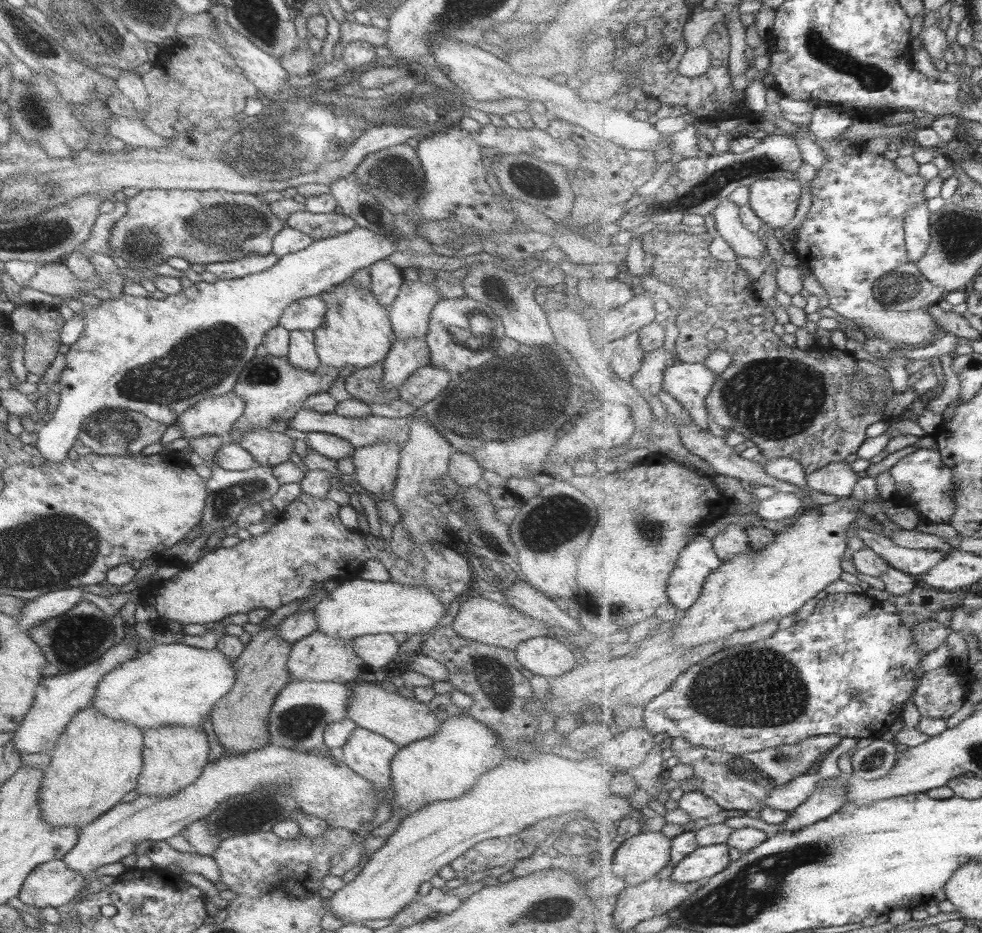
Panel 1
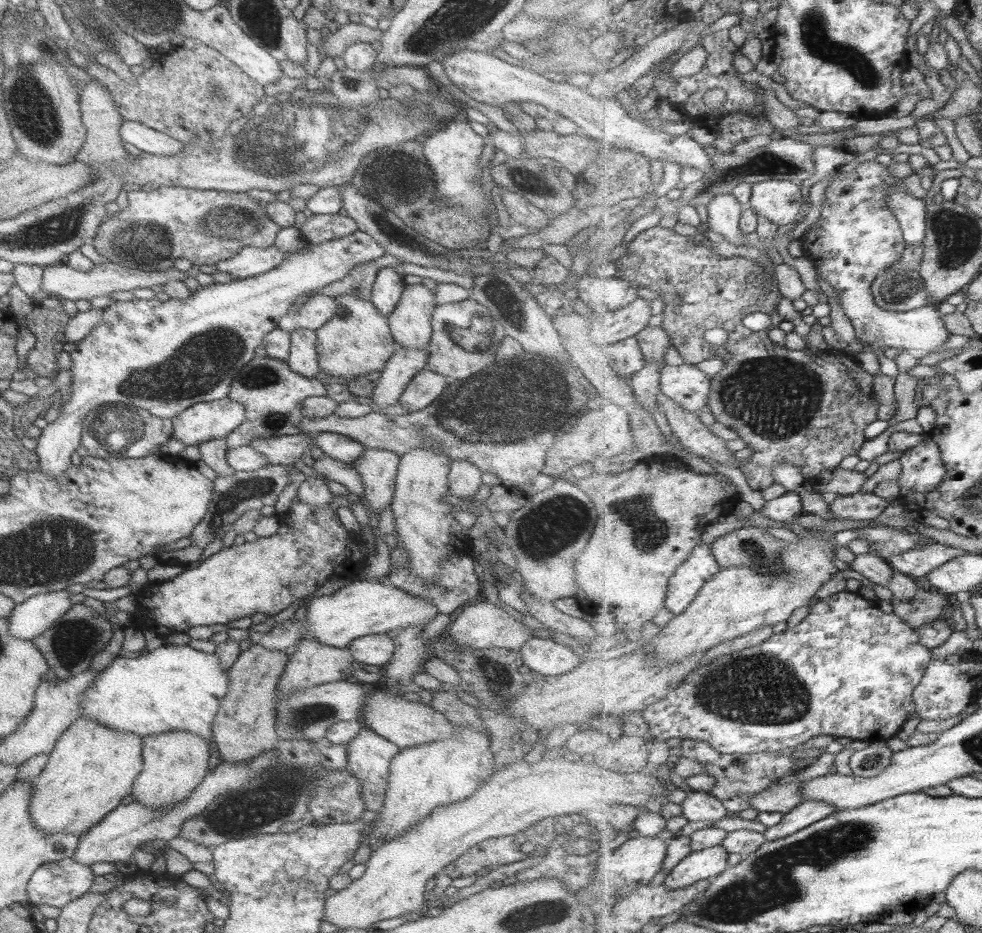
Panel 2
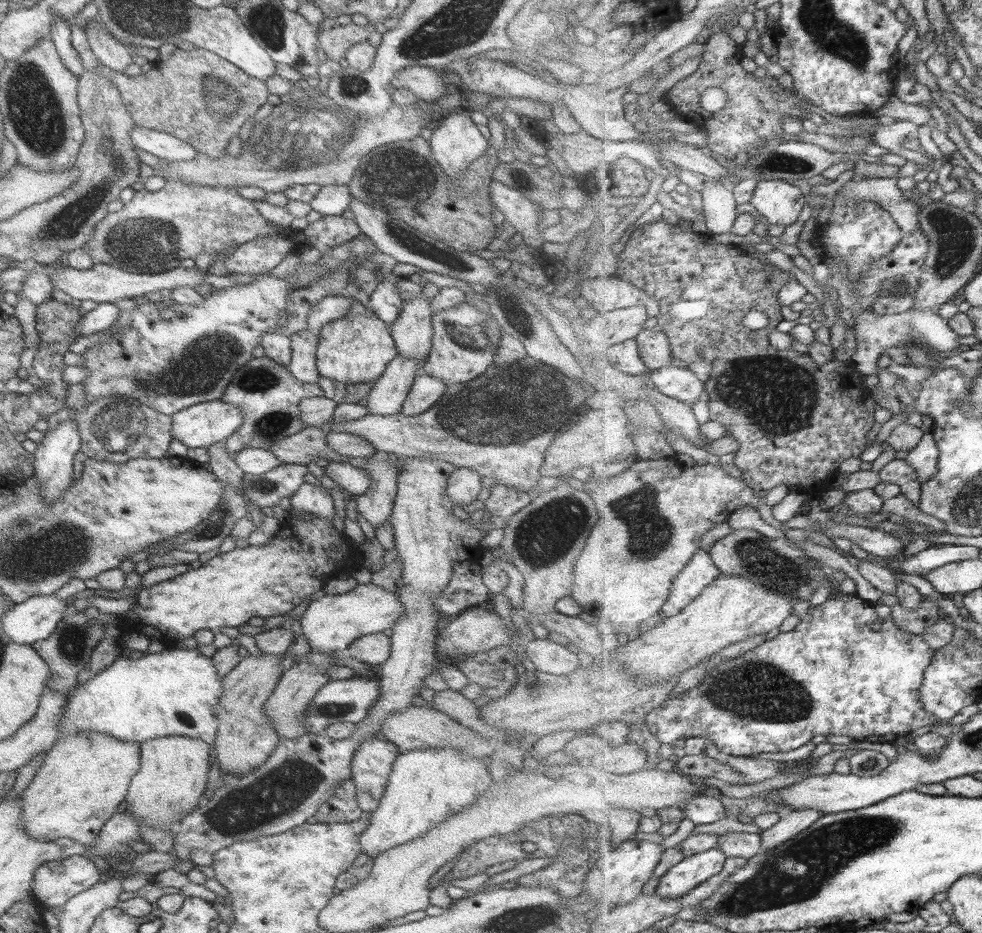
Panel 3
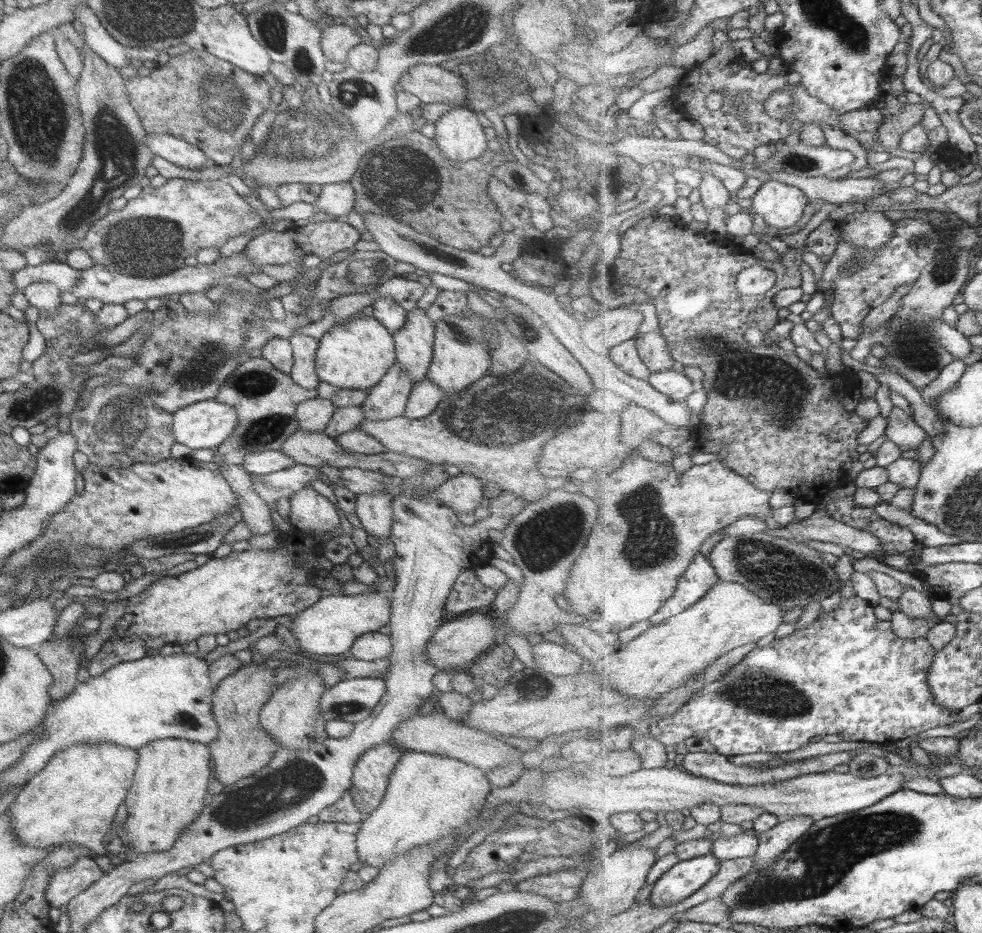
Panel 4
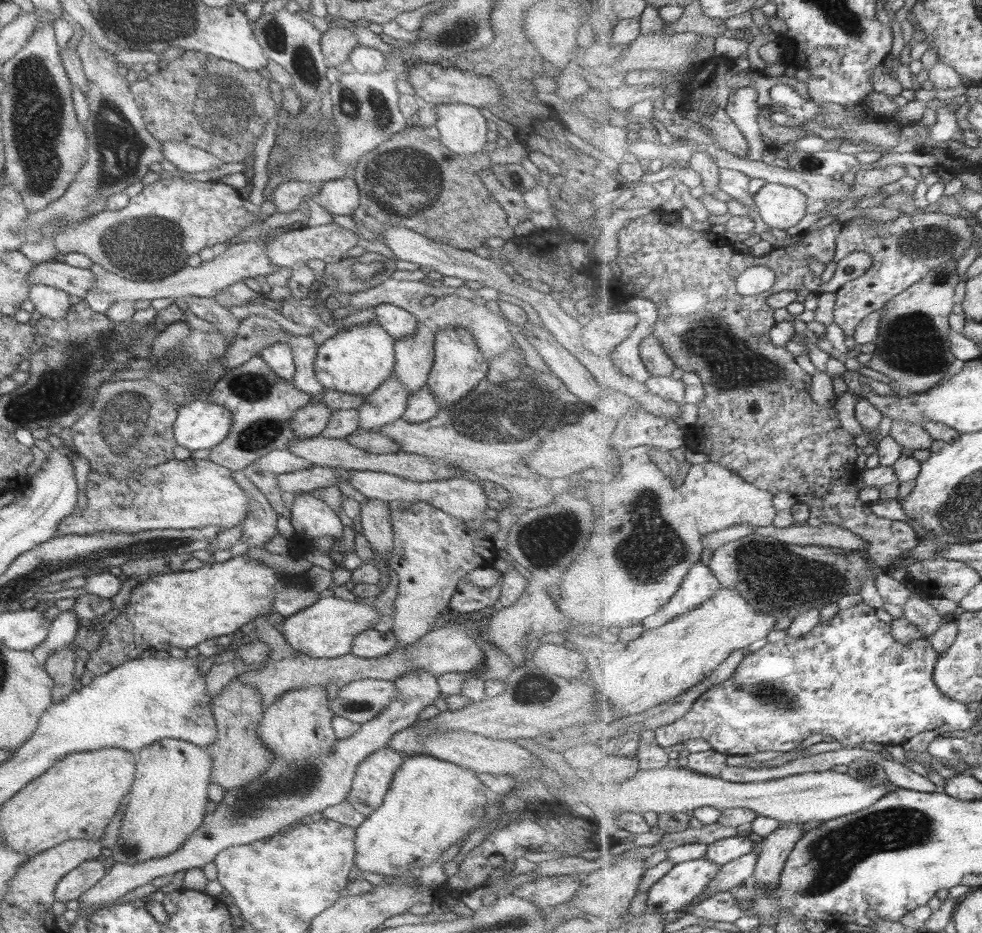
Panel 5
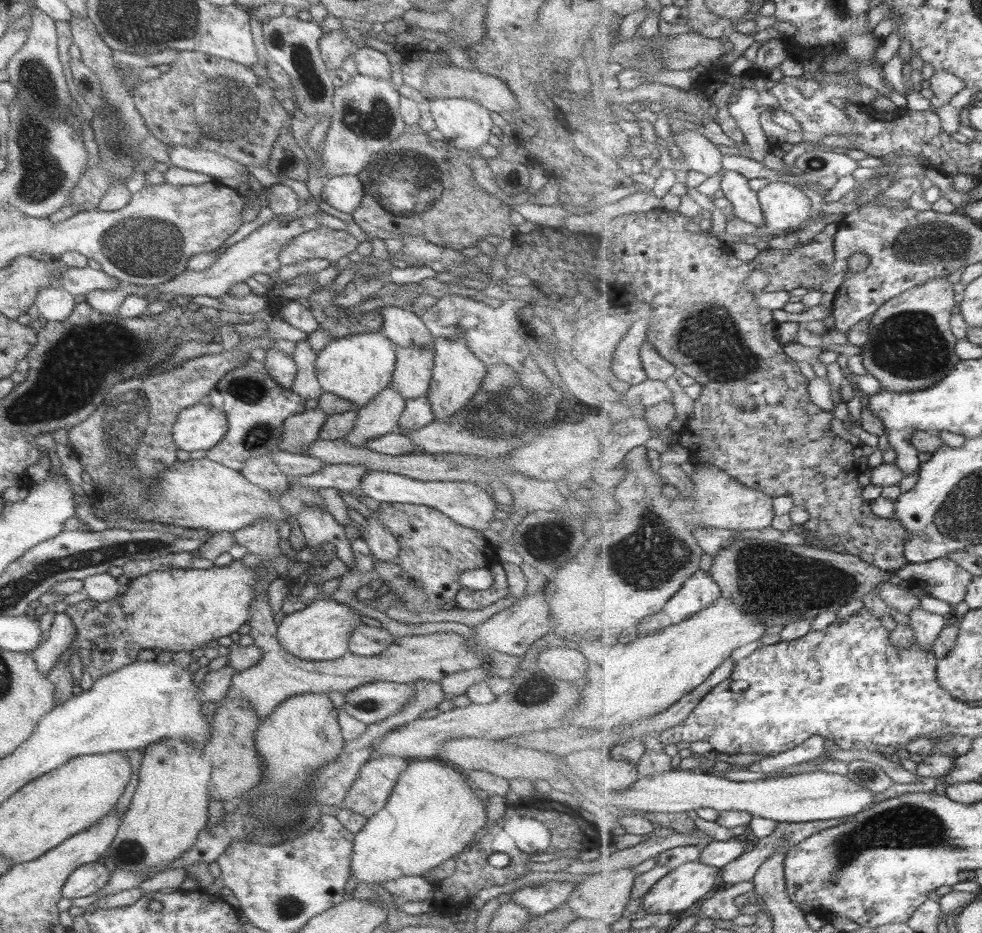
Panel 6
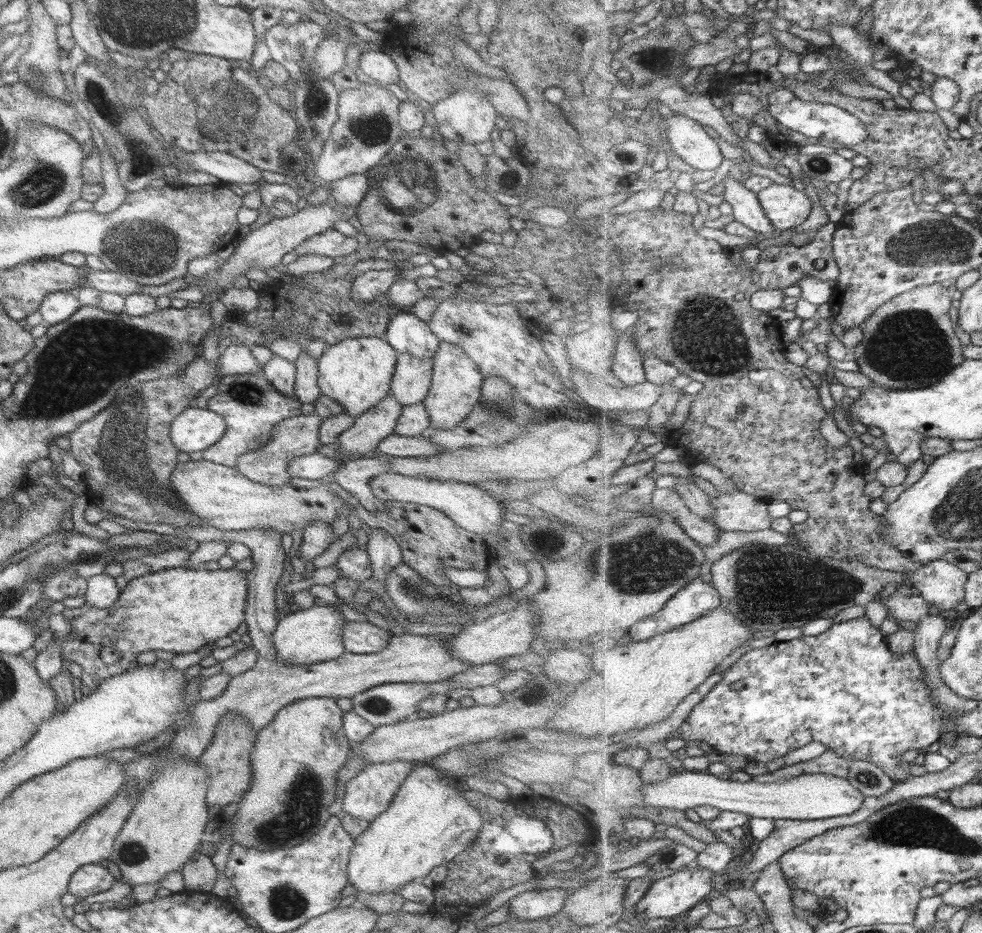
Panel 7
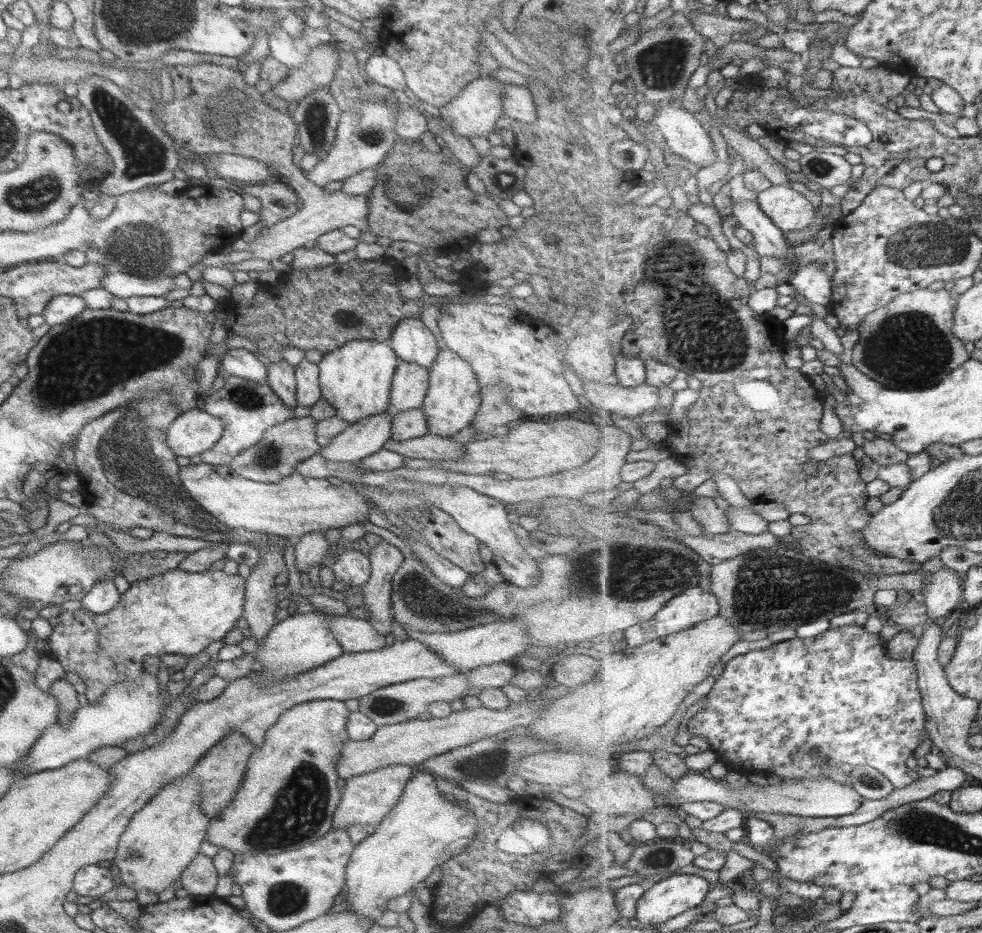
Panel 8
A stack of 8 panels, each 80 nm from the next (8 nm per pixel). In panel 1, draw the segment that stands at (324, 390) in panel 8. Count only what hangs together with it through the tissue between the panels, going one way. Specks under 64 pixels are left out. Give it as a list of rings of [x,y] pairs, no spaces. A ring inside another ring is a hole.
[[[340,283],[317,295],[325,304],[325,315],[321,325],[312,332],[318,364],[339,372],[344,368],[353,371],[382,363],[387,350],[395,343],[390,328],[387,309],[381,307],[369,289],[355,289],[349,284]]]

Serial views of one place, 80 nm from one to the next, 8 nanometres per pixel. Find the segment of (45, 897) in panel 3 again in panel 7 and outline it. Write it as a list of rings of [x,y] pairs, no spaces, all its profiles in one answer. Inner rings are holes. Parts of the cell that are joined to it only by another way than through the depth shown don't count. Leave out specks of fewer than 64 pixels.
[[[98,863],[80,866],[71,875],[66,892],[77,900],[107,890],[115,879],[107,869]]]

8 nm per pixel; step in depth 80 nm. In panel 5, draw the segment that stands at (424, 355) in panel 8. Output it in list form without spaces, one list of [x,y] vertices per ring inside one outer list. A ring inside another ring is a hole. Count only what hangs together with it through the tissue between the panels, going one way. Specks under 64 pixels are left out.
[[[376,305],[371,308],[375,314],[375,320],[385,333],[394,341],[409,339],[417,331],[416,319],[407,311],[400,310],[392,305]]]

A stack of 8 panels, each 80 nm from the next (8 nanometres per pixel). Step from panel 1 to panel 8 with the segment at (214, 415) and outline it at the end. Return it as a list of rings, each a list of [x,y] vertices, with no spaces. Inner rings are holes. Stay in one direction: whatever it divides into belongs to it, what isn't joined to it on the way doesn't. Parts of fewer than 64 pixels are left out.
[[[199,408],[179,413],[169,424],[165,435],[167,447],[175,456],[189,458],[209,450],[221,437],[221,421]]]

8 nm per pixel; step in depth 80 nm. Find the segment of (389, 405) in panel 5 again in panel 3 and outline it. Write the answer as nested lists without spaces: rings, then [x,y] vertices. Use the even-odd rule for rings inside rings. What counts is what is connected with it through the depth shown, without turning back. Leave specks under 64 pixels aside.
[[[395,356],[391,363],[387,363],[383,373],[381,373],[381,377],[372,383],[369,392],[366,394],[367,405],[364,407],[367,409],[368,414],[389,416],[399,413],[411,383],[413,383],[417,374],[420,373],[421,367],[421,361],[413,361],[399,356]]]

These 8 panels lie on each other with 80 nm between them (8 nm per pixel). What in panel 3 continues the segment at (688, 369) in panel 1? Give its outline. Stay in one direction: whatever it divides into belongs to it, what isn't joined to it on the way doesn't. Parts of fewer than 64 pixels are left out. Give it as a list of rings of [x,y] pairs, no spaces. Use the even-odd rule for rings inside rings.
[[[677,366],[664,367],[653,371],[652,384],[663,394],[691,405],[706,390],[706,382],[702,382],[687,368]]]

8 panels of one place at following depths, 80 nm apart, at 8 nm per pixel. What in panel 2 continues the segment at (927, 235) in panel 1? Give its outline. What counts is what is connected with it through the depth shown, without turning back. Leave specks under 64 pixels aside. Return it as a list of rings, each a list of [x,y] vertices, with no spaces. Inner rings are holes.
[[[893,189],[888,194],[888,206],[900,221],[909,245],[923,245],[927,230],[927,203],[907,191]]]

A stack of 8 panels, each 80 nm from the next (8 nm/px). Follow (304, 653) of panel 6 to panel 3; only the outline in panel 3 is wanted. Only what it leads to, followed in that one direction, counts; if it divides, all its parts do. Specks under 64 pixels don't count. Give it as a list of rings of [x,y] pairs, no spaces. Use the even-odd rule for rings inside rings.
[[[371,583],[357,585],[351,591],[337,595],[325,594],[317,600],[310,601],[299,619],[301,636],[305,638],[310,650],[345,651],[356,638],[366,634],[381,633],[385,628],[390,628],[401,609],[395,592],[385,591]]]

